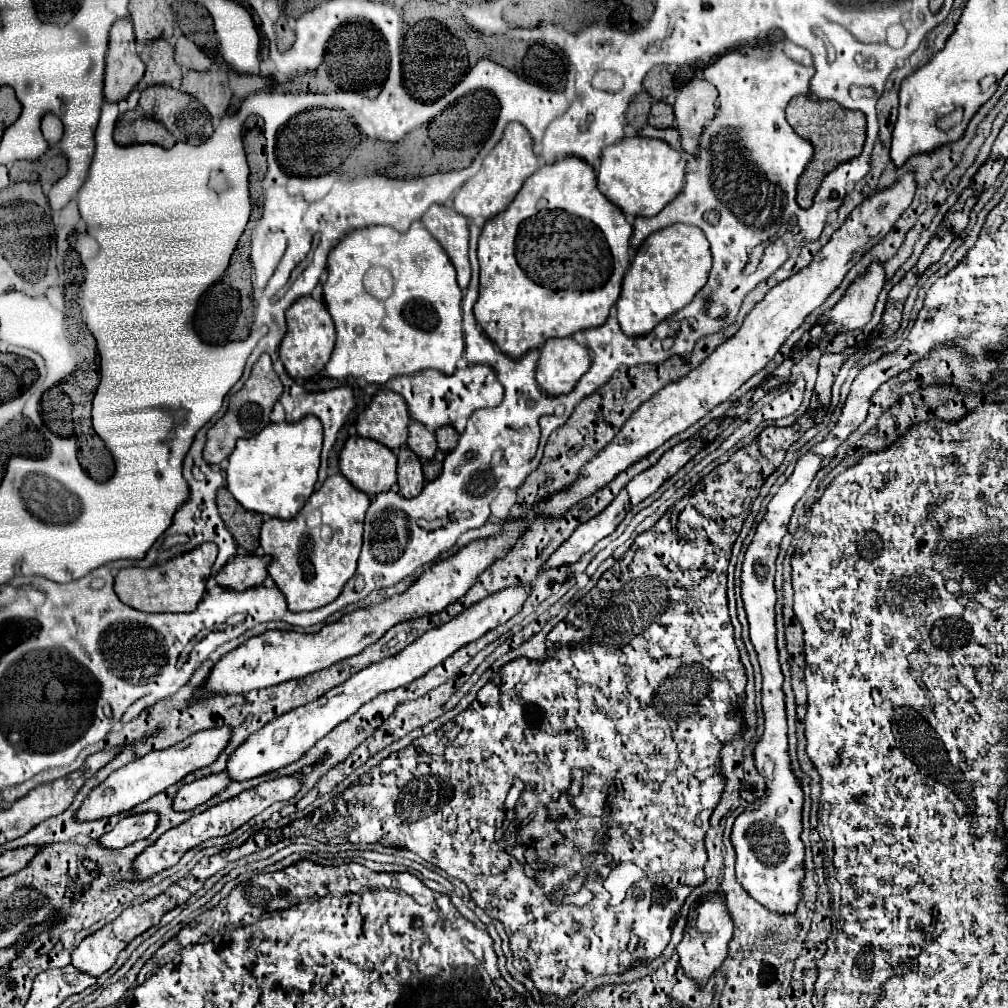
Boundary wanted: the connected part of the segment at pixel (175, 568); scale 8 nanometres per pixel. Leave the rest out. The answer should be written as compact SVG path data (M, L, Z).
M204 542L190 552L170 558L162 566L122 568L114 580L114 590L124 604L142 612L192 612L206 592L206 580L216 560L216 552L218 548L214 542Z

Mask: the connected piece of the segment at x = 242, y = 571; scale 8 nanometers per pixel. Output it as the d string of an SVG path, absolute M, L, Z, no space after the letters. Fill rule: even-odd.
M246 554L236 556L226 566L222 566L216 574L216 582L220 586L228 586L234 590L246 590L252 586L262 586L266 578L266 566L270 564L270 556L258 556L258 554Z

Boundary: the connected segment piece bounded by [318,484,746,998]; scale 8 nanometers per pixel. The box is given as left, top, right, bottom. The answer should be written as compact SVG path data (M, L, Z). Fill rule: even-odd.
M696 484L692 488L692 492L688 492L680 502L676 502L672 508L668 508L666 514L650 530L638 534L634 544L630 546L630 550L624 552L610 568L610 570L636 570L634 574L640 576L640 590L638 590L638 580L630 580L630 584L626 584L626 588L622 588L622 592L614 592L614 596L610 596L610 604L606 604L606 608L602 608L602 612L598 612L598 608L594 608L594 600L586 600L586 596L580 598L578 602L574 602L568 616L562 622L558 622L546 638L546 648L548 648L546 662L532 662L530 658L516 658L516 660L504 664L498 670L498 674L494 674L494 678L490 682L486 682L484 688L478 690L476 700L470 704L470 708L466 708L452 722L446 722L432 734L420 736L404 750L390 754L378 766L370 768L364 776L360 776L350 788L346 788L342 794L338 794L328 804L324 804L322 806L324 824L322 824L322 834L318 834L322 838L322 842L332 844L332 846L342 844L342 842L354 842L354 844L378 842L384 846L408 848L410 852L418 854L426 862L432 862L434 866L442 868L448 876L462 880L468 886L476 906L486 910L486 914L490 918L496 918L504 924L506 934L509 936L514 964L546 996L568 998L576 990L580 990L588 980L594 980L594 978L606 976L606 974L624 974L626 970L630 970L634 966L634 962L640 962L640 960L650 962L650 960L662 956L666 944L670 942L672 926L678 920L676 916L682 910L684 900L690 896L690 892L696 886L706 882L704 836L706 836L706 830L710 828L710 816L712 816L714 808L718 806L720 794L726 786L726 778L720 774L722 746L728 740L732 740L736 734L744 734L744 730L746 730L744 716L742 716L744 700L746 700L746 692L744 692L746 670L740 662L739 650L734 644L734 632L732 632L732 624L730 624L728 598L726 598L726 570L728 570L730 556L732 556L732 552L718 552L718 548L714 548L714 544L706 544L706 540L698 540L698 484ZM656 568L658 568L658 572L650 572L650 576L642 576L644 570L656 570ZM678 588L698 588L698 592L678 592ZM572 768L584 770L582 792L580 792L580 796L570 798L572 808L578 808L578 816L594 822L592 830L596 832L596 839L608 834L606 851L612 855L614 862L623 860L634 862L636 866L640 866L646 872L646 878L638 880L626 892L626 900L618 906L610 904L610 896L604 894L602 888L594 888L592 890L594 898L584 906L566 904L562 898L556 898L554 900L556 910L546 908L546 900L538 900L538 886L524 874L522 864L518 860L514 860L512 856L508 856L506 852L502 852L500 850L502 844L498 844L494 840L496 830L506 822L504 800L508 796L508 790L512 788L514 776L522 774L522 782L542 780L542 784L550 784L550 776L554 776L554 772L570 772ZM700 770L710 770L710 782L708 780L704 782L696 776L696 772L700 772ZM632 934L638 938L638 944L630 952L626 948L630 944Z

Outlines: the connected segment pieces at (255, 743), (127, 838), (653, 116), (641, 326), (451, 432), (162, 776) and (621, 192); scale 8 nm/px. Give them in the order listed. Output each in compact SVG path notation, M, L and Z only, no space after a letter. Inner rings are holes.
M522 586L520 588L504 588L504 590L488 596L486 600L470 606L466 612L458 614L454 620L450 620L450 622L446 622L446 624L442 624L438 628L432 628L422 638L418 638L416 642L406 646L400 654L390 656L386 660L380 660L376 664L370 664L362 672L356 672L350 680L346 680L346 684L340 684L338 688L332 688L330 692L326 692L316 702L304 704L300 708L294 708L294 710L270 720L264 728L254 732L244 744L240 744L230 754L228 764L226 764L228 778L232 782L244 782L244 780L274 772L278 768L284 768L284 766L296 762L322 736L326 736L340 722L348 720L368 700L376 698L382 692L396 690L400 686L406 686L406 684L414 682L416 678L424 676L430 668L444 662L452 652L456 652L464 644L470 644L470 642L478 640L480 636L484 636L488 630L508 622L522 608L526 598L528 598L528 588L522 588Z
M152 812L126 816L110 832L106 832L98 840L98 844L102 848L120 850L120 848L124 848L124 846L128 846L128 844L132 844L136 840L142 840L144 836L150 836L154 828L156 828L156 816Z
M654 102L648 116L648 124L654 128L670 128L674 124L672 106L666 102Z
M674 224L650 234L638 248L622 284L616 302L618 322L626 336L644 336L658 322L684 308L706 284L712 268L712 252L704 232L698 226Z
M442 426L436 430L436 440L438 440L438 448L442 452L450 452L456 444L458 444L460 434L452 428L452 426Z
M226 726L200 730L192 736L188 736L186 740L174 744L172 748L150 752L150 754L126 764L124 768L112 772L102 784L92 788L92 792L84 798L82 806L78 808L76 820L78 822L92 822L92 820L100 820L100 818L114 816L120 812L128 812L136 804L146 802L148 798L156 796L158 792L166 790L168 786L180 782L186 774L212 764L218 758L218 754L222 752L222 748L226 748L228 740L230 740L230 728L226 728Z
M624 138L602 150L602 164L598 170L598 188L602 194L632 216L654 216L668 202L672 202L684 182L686 158L656 138Z

